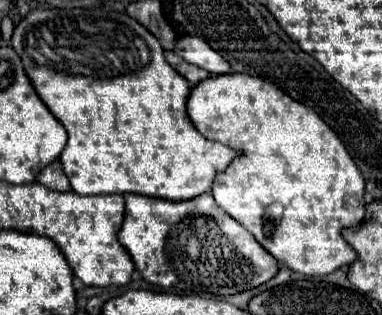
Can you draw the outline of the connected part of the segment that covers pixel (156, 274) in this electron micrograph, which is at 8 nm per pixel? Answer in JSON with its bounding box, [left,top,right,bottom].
[120,193,278,297]

